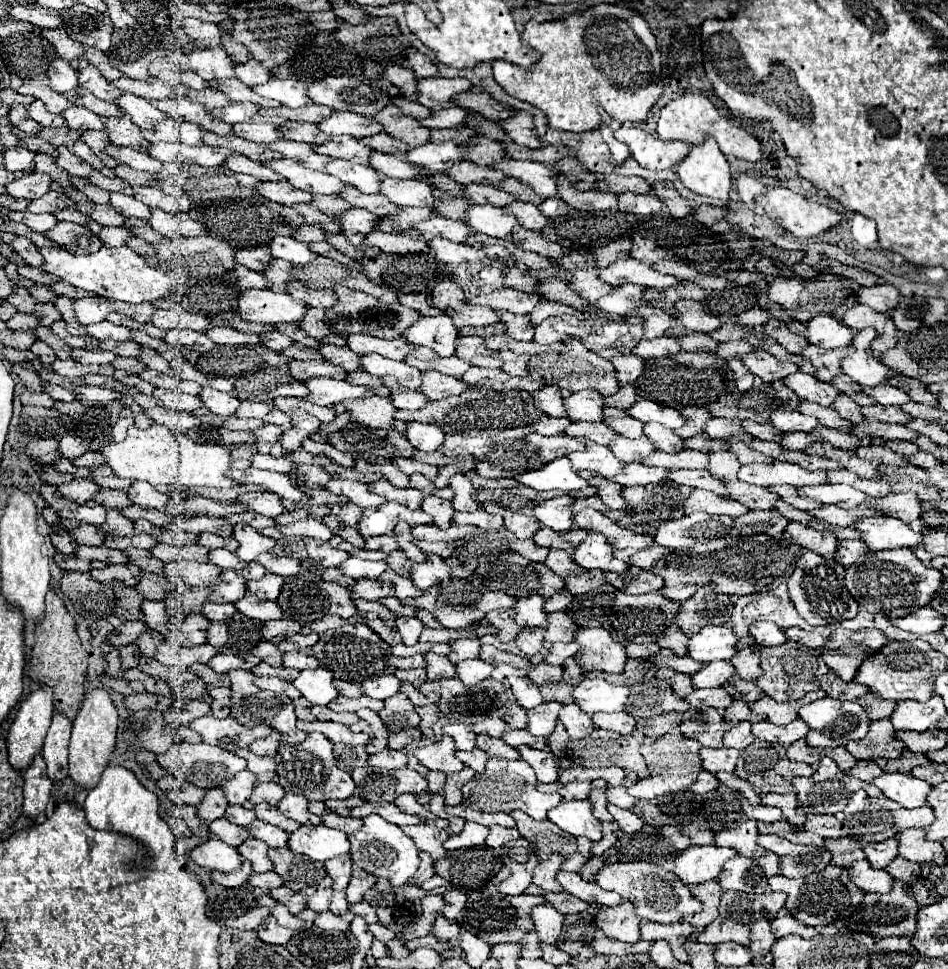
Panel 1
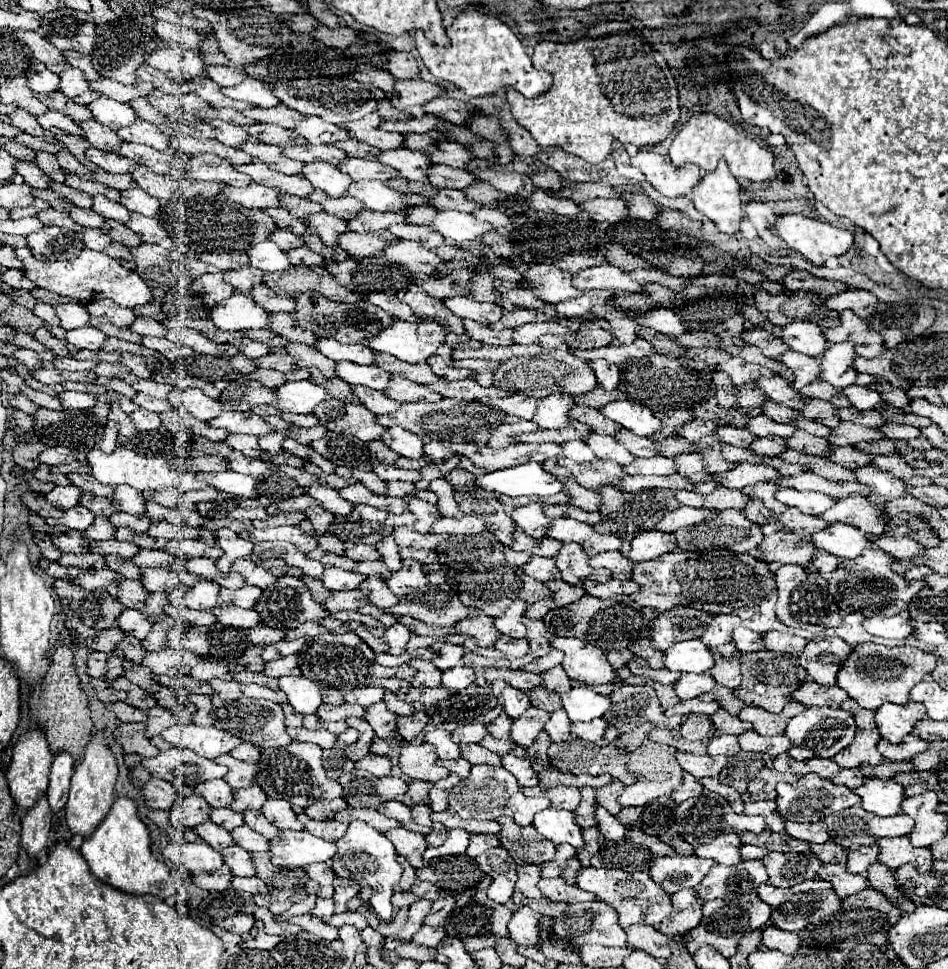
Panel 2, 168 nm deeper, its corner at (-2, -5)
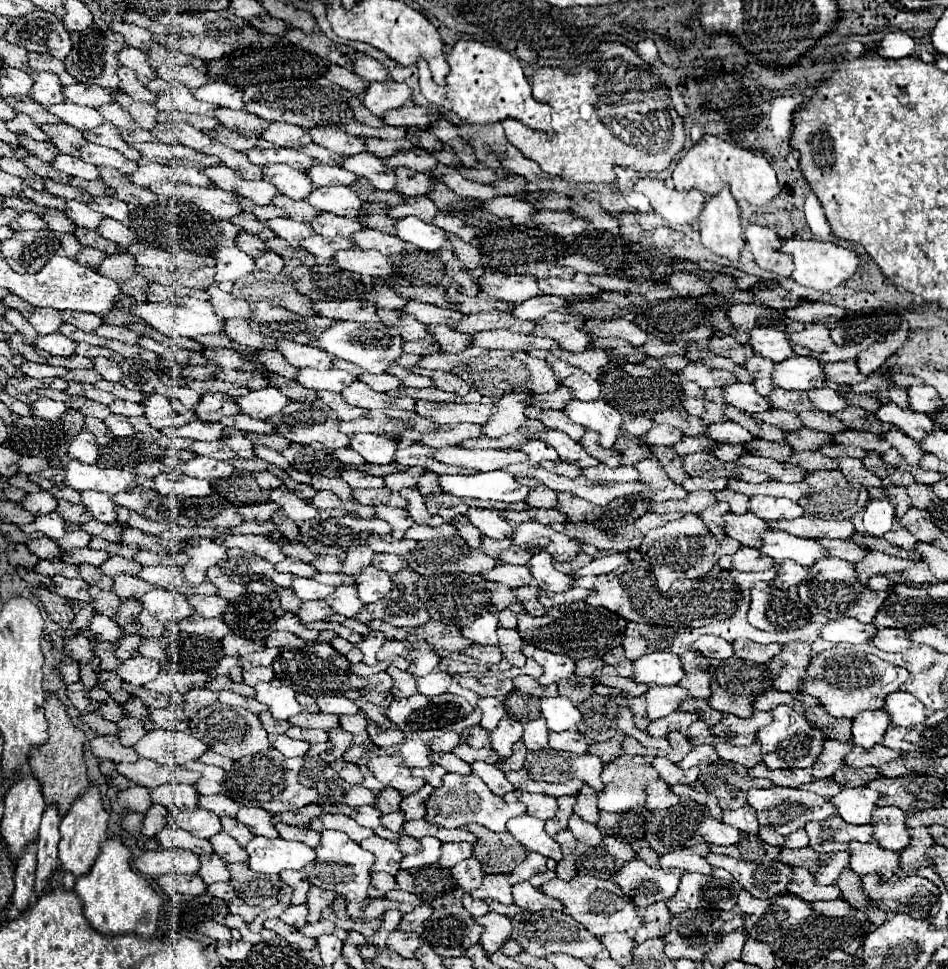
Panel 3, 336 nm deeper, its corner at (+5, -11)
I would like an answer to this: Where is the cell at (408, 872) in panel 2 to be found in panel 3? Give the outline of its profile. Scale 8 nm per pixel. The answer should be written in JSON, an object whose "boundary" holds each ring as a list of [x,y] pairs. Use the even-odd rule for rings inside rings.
{"boundary":[[[374,872],[372,876],[374,876],[374,884],[370,886],[370,892],[368,892],[370,898],[382,898],[386,892],[396,888],[394,876],[390,876],[386,872]]]}

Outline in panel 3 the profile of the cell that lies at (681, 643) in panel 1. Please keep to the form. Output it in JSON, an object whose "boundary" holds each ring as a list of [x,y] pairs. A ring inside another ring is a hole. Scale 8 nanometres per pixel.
{"boundary":[[[616,648],[616,652],[612,652],[612,654],[606,654],[604,660],[606,660],[608,664],[612,664],[620,676],[626,676],[626,678],[632,676],[634,666],[632,666],[632,662],[624,656],[624,650],[622,650],[622,648]]]}

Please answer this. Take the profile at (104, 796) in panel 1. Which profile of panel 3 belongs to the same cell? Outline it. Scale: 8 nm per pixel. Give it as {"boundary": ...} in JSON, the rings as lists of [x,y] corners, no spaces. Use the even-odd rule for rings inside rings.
{"boundary":[[[108,834],[108,838],[100,844],[100,854],[94,860],[90,872],[78,876],[74,892],[84,900],[84,914],[96,930],[104,934],[134,932],[148,938],[156,932],[164,898],[138,872],[130,868],[130,860],[132,852],[124,840],[116,834]]]}

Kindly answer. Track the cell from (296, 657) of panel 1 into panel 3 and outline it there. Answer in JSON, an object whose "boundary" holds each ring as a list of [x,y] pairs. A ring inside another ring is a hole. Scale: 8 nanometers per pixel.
{"boundary":[[[270,666],[268,668],[252,668],[252,670],[244,672],[244,684],[248,684],[248,686],[256,686],[260,682],[272,682],[274,678],[276,676]]]}

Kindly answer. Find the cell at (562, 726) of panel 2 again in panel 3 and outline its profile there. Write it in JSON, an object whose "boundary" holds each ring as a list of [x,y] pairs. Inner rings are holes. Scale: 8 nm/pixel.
{"boundary":[[[536,718],[528,724],[524,724],[524,742],[528,746],[528,750],[540,750],[540,748],[548,748],[548,730],[546,730],[546,722],[542,718]]]}

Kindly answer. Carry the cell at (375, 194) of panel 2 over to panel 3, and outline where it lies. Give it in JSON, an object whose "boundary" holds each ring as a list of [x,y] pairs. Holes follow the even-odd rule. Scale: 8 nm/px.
{"boundary":[[[322,186],[310,194],[308,200],[320,212],[332,212],[346,218],[362,218],[366,202],[350,186]]]}

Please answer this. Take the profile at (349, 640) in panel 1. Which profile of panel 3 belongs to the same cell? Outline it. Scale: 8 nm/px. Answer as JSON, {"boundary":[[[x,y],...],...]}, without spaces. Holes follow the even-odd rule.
{"boundary":[[[312,642],[312,644],[306,644],[304,648],[282,648],[272,664],[276,678],[280,678],[282,684],[294,688],[296,692],[310,694],[314,698],[344,694],[350,688],[366,688],[370,682],[354,676],[350,672],[350,666],[352,664],[346,660],[346,656],[342,656],[328,642],[322,642],[322,644]]]}

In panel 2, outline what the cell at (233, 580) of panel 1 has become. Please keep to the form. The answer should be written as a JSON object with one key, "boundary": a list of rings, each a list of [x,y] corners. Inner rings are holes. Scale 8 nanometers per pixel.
{"boundary":[[[199,580],[189,590],[183,590],[183,592],[181,590],[171,590],[169,598],[171,598],[171,604],[175,604],[175,606],[193,608],[193,610],[211,610],[213,606],[217,606],[219,590],[221,590],[219,584]]]}

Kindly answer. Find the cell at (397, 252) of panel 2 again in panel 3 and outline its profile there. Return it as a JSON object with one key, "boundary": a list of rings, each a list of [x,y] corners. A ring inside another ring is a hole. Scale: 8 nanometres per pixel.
{"boundary":[[[360,248],[338,252],[334,258],[334,266],[352,270],[360,276],[380,276],[380,278],[392,276],[396,268],[390,256],[378,250],[360,250]]]}

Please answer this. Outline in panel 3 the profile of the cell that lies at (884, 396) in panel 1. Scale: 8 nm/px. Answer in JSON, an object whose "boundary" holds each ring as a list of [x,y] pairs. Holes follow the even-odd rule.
{"boundary":[[[822,386],[820,390],[810,390],[806,394],[812,400],[812,404],[816,404],[818,410],[828,412],[828,414],[836,414],[840,410],[846,410],[846,406],[848,406],[848,400],[840,392],[832,390],[828,386]]]}

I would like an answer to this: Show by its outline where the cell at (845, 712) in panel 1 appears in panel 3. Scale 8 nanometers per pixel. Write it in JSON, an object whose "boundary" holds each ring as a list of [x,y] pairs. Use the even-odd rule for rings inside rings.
{"boundary":[[[776,706],[772,710],[772,716],[772,724],[758,730],[764,762],[770,764],[770,768],[810,768],[822,754],[828,736],[820,728],[812,726],[804,714],[792,710],[790,706]]]}

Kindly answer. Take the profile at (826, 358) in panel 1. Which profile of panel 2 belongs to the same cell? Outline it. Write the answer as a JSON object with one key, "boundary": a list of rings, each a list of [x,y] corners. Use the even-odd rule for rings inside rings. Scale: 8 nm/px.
{"boundary":[[[787,350],[785,354],[781,354],[781,358],[777,358],[779,362],[783,362],[793,374],[795,380],[791,382],[791,386],[795,386],[795,390],[801,390],[803,386],[811,384],[813,380],[817,380],[817,372],[819,372],[819,362],[817,358],[809,358],[803,354],[797,354],[793,350]]]}

